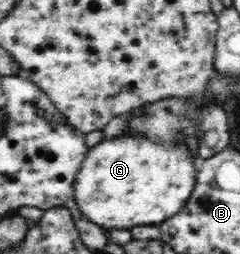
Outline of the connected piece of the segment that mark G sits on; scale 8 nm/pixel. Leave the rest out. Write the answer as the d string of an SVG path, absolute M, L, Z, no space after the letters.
M145 136L104 138L89 150L75 176L76 206L84 218L104 230L159 225L191 198L198 163L185 145L169 147Z

